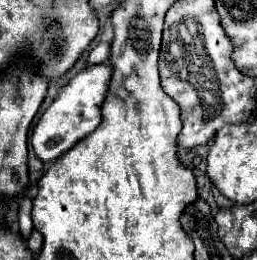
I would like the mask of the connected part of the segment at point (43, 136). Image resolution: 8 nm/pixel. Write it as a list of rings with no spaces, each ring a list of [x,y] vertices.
[[[97,63],[85,67],[81,73],[77,73],[57,95],[57,99],[47,107],[47,111],[41,115],[39,123],[33,129],[31,135],[31,145],[35,149],[35,155],[41,161],[51,161],[67,153],[75,143],[85,139],[93,129],[99,127],[101,123],[101,105],[109,93],[109,83],[111,83],[111,73],[109,63]]]

